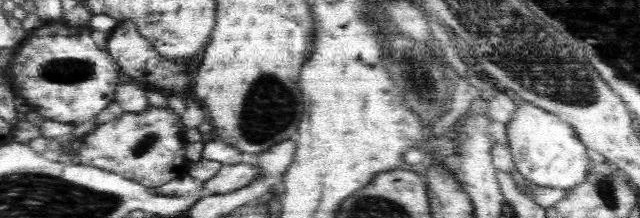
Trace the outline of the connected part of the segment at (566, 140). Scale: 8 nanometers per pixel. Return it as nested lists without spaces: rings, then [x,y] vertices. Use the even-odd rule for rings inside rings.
[[[525,101],[516,106],[516,112],[508,122],[506,130],[512,160],[525,179],[538,186],[565,191],[586,182],[592,152],[580,140],[572,125],[560,120],[555,114]]]

